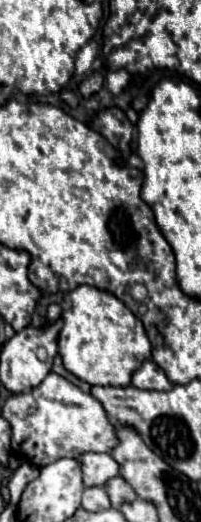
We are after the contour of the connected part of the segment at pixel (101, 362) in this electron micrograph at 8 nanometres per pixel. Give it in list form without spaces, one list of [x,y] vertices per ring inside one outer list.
[[[81,285],[73,289],[63,305],[63,329],[59,331],[59,355],[75,377],[89,385],[131,385],[131,375],[143,361],[151,359],[151,343],[143,323],[109,291]]]

